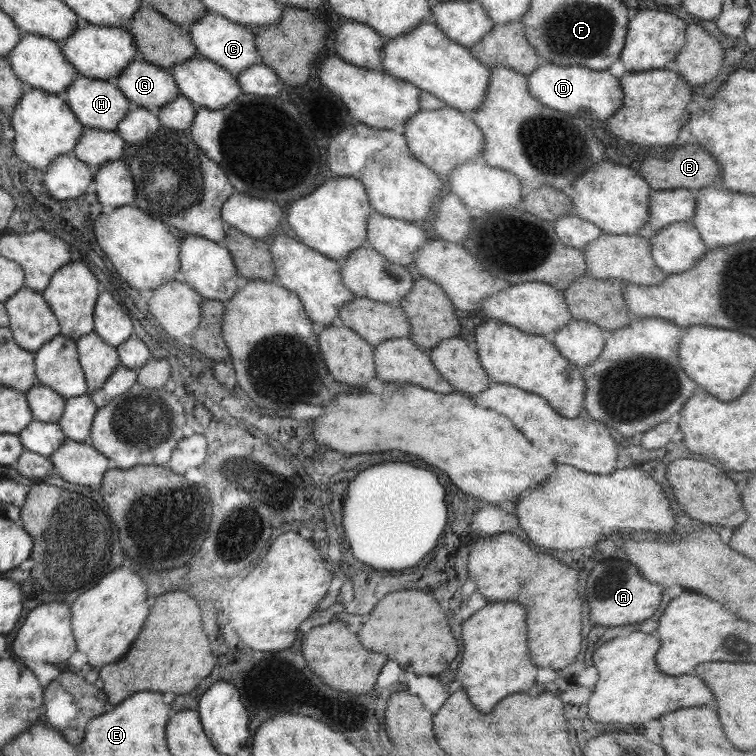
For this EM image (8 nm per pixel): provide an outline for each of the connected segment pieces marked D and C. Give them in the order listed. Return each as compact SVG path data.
M543 62L529 75L527 90L531 96L549 108L571 114L571 116L587 116L593 120L607 120L621 105L623 93L619 79L612 76L608 69L594 71L580 66L561 67Z
M207 11L197 22L185 27L196 52L202 58L218 64L223 70L237 76L247 70L253 63L259 62L258 48L255 48L253 29L240 24L233 24L230 20L216 13Z

